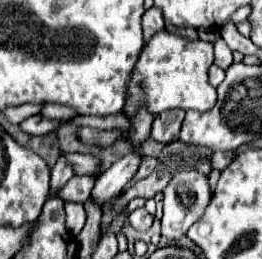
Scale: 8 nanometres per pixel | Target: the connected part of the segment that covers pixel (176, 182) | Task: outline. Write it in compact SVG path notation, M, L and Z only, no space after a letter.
M189 170L189 172L177 172L169 180L169 184L163 190L165 206L163 206L163 218L161 218L161 234L169 240L181 238L197 218L205 212L211 200L211 190L207 176Z

